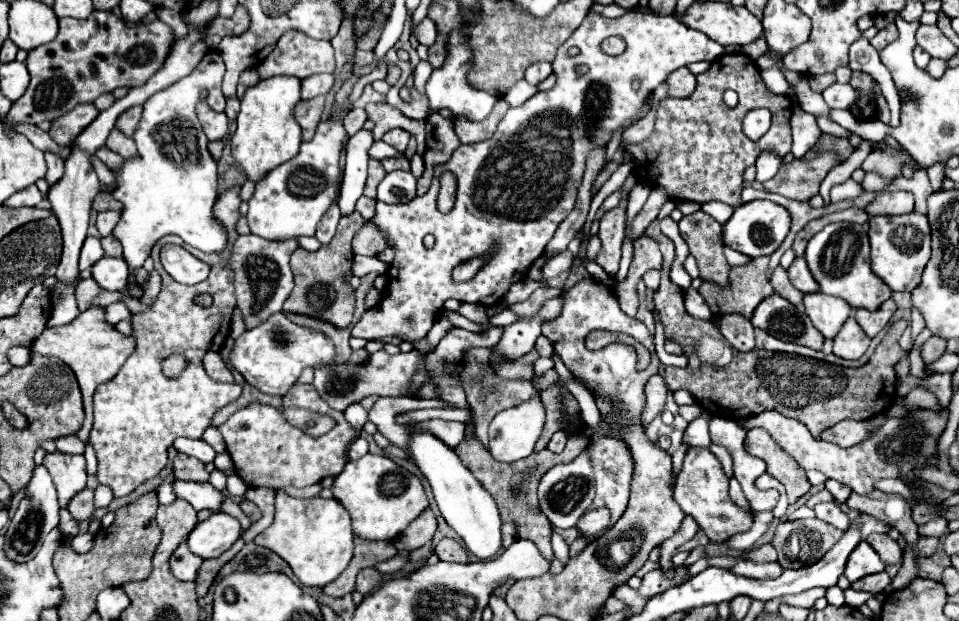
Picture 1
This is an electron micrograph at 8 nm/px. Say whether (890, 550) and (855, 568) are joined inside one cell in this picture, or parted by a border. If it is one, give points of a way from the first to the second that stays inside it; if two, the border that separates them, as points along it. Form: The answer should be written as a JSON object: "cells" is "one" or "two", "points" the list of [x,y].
{"cells":"two","points":[[866,540],[874,548],[874,551],[876,551],[876,553],[880,556],[880,559],[887,566]]}

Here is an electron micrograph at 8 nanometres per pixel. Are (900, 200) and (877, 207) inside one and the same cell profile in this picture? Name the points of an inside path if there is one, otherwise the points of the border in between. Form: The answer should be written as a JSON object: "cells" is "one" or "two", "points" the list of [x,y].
{"cells":"one","points":[[889,205]]}

